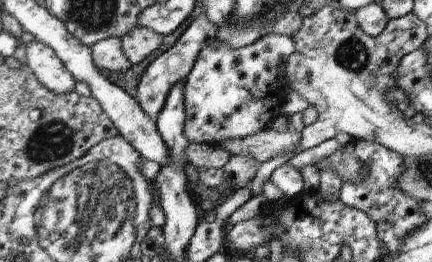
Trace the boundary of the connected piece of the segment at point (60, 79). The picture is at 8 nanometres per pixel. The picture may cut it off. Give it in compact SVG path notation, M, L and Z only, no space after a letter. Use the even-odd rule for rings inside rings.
M33 41L26 45L26 65L36 78L55 94L75 91L77 80L50 45Z

